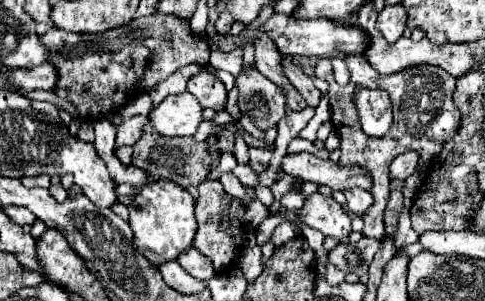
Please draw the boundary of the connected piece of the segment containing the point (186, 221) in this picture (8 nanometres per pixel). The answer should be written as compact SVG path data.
M172 180L148 182L140 188L140 192L134 196L128 208L130 208L128 224L134 232L134 244L138 246L140 254L146 254L146 258L154 266L176 260L182 252L192 248L192 240L196 234L194 198L180 184Z

